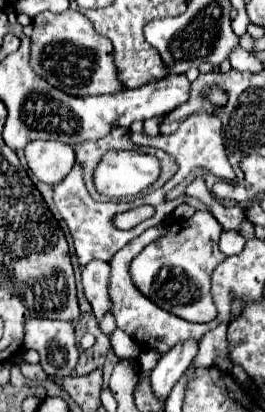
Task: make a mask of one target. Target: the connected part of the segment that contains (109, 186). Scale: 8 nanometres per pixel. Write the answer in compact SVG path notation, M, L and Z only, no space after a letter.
M109 150L93 172L101 196L123 200L147 190L161 174L161 164L151 154L133 150Z

